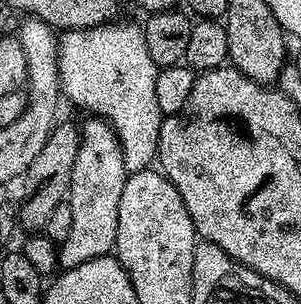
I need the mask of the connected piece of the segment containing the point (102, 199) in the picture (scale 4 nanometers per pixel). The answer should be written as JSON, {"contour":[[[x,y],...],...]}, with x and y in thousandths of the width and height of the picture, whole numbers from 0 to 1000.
{"contour":[[[316,378],[289,391],[296,398],[282,411],[262,414],[266,480],[259,510],[246,510],[246,563],[219,651],[243,711],[243,743],[193,813],[189,875],[203,888],[269,875],[299,852],[362,842],[382,822],[395,658],[429,576],[399,461],[369,411]]]}

